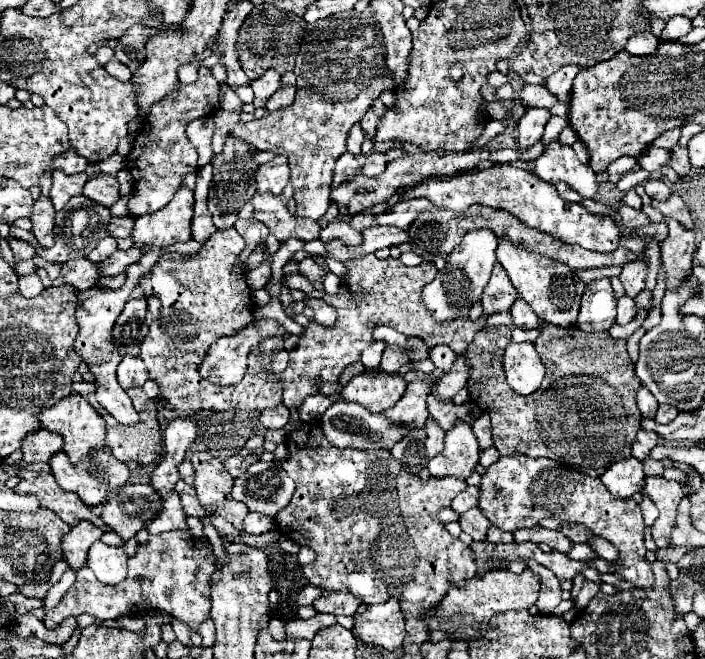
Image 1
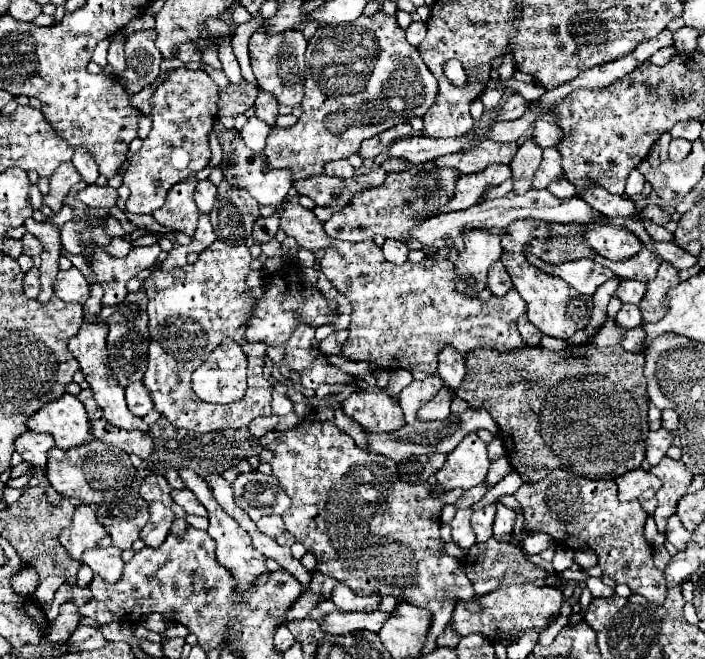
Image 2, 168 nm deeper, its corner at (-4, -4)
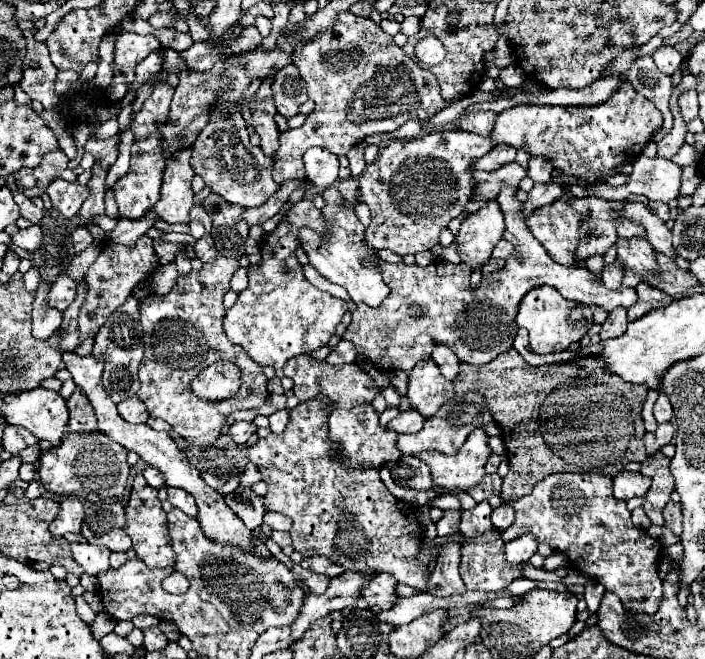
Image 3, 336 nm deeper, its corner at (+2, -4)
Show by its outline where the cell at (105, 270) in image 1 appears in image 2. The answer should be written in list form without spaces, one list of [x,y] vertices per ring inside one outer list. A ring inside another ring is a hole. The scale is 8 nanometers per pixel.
[[[159,244],[137,246],[125,258],[113,258],[105,250],[97,248],[93,252],[91,266],[93,266],[93,272],[99,280],[99,284],[105,290],[103,306],[121,304],[127,296],[127,288],[125,288],[127,280],[135,278],[141,270],[153,266],[155,260],[159,258],[159,254],[161,254]]]

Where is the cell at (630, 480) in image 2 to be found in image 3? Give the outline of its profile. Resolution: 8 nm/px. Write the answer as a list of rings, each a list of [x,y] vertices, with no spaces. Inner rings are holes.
[[[619,472],[613,480],[613,496],[617,500],[629,500],[633,496],[645,496],[651,480],[639,472]]]

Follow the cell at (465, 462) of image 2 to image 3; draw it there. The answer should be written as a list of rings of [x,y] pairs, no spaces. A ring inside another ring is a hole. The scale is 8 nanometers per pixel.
[[[483,428],[469,434],[465,444],[453,456],[445,456],[443,452],[417,452],[417,458],[431,468],[435,486],[459,490],[475,488],[481,482],[489,456],[489,436]]]

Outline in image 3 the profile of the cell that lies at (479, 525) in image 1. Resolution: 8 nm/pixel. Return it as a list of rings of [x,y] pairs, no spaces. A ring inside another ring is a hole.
[[[479,502],[475,508],[471,510],[463,510],[463,516],[461,516],[461,524],[459,524],[459,532],[465,536],[465,538],[475,538],[475,536],[481,536],[485,532],[489,532],[493,528],[489,516],[491,516],[493,508],[489,506],[489,502]]]

